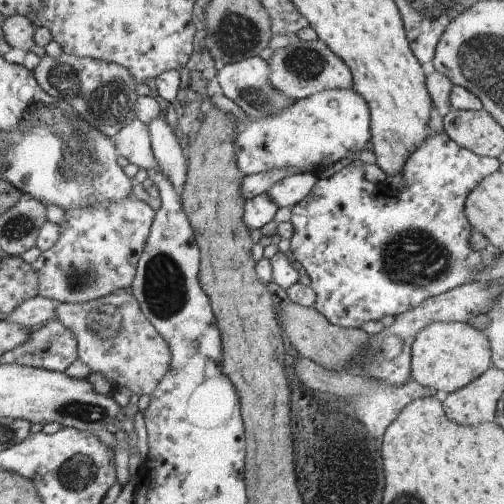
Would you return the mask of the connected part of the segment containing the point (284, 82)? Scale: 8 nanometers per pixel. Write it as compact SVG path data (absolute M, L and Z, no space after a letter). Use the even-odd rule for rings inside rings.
M320 39L313 41L290 42L286 48L273 50L274 54L267 60L270 66L270 84L278 90L280 94L292 100L306 98L311 94L316 94L324 89L345 89L353 88L354 76L346 62L336 56L326 42Z

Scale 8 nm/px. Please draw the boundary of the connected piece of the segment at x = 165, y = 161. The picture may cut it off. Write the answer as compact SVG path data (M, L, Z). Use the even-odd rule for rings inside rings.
M160 117L152 120L152 122L147 124L147 126L148 130L150 130L152 152L156 157L165 178L170 180L174 189L178 192L178 196L181 196L187 177L187 170L185 165L186 159L182 148L179 146L180 139L178 139L178 137L174 134L174 130L170 128L168 122Z

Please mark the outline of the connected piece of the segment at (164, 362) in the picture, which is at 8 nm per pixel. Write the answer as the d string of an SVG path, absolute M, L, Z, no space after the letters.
M132 287L87 303L59 303L56 319L76 336L80 360L91 372L102 374L113 390L126 386L140 396L151 395L158 388L171 359L168 342L140 310Z

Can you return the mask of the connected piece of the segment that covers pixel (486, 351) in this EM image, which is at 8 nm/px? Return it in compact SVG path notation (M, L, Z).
M431 322L418 332L410 353L411 378L432 391L451 393L460 390L493 367L488 336L467 323Z

